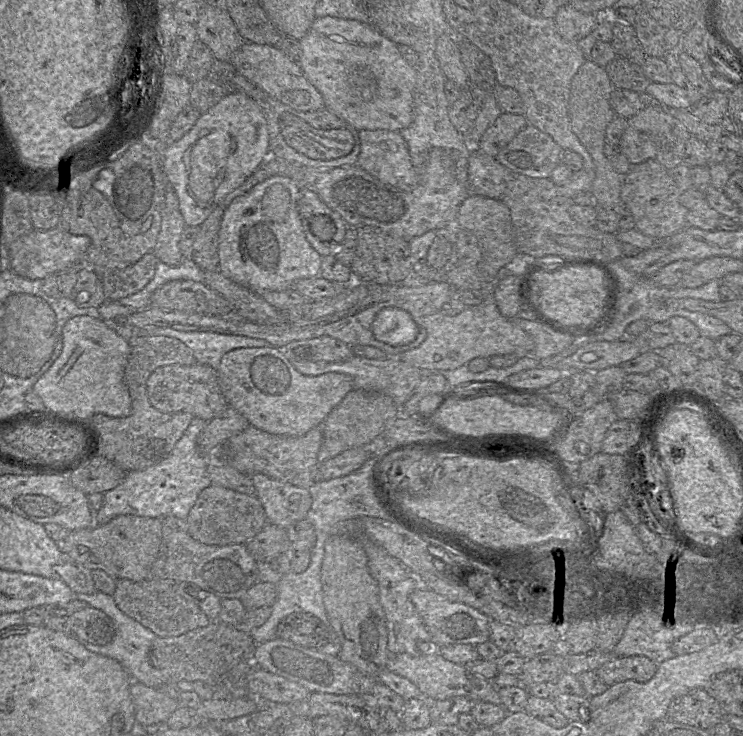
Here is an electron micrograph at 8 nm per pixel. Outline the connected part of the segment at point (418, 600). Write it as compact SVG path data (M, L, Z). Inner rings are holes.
M418 587L411 593L411 601L422 618L436 647L453 644L478 645L490 640L491 619L478 609L462 603L453 602L427 587Z

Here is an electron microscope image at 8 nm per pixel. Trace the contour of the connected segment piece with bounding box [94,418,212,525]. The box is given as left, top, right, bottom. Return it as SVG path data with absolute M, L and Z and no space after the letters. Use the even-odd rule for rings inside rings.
M194 418L181 439L176 443L171 453L161 462L144 470L128 472L124 480L112 490L104 494L103 504L95 513L95 524L103 525L120 515L135 515L140 517L164 518L174 516L186 520L199 494L211 486L211 480L207 472L209 459L201 455L197 448L197 438L204 428L206 421Z

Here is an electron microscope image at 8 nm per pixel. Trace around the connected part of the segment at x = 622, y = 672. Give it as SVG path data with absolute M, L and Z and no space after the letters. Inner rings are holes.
M643 655L615 657L596 669L597 675L608 686L626 680L647 682L656 673L658 664Z

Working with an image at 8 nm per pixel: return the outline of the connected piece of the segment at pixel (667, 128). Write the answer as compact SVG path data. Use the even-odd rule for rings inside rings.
M650 102L645 108L627 119L627 126L619 143L619 149L632 165L637 165L648 160L654 160L670 170L683 163L686 143L691 134L686 127L674 116L667 113L666 109L672 107L661 106L657 102Z

